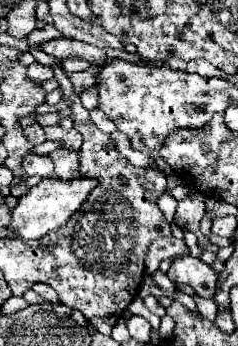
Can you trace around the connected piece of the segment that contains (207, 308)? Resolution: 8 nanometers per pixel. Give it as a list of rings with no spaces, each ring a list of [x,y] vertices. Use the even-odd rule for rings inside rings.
[[[193,295],[193,299],[195,299],[195,303],[197,303],[197,311],[203,315],[203,317],[207,317],[209,321],[215,321],[215,315],[217,315],[217,303],[215,301],[209,301],[209,299],[201,299],[199,295]]]

